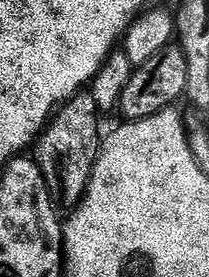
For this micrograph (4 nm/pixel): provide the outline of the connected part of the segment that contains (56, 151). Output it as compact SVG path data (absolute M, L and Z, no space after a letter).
M83 91L76 94L55 112L37 138L37 160L42 166L42 172L53 182L53 192L63 210L65 210L64 208L66 211L73 210L85 197L86 188L94 174L100 152L98 118L100 118L100 112L96 99L93 98L90 91Z

